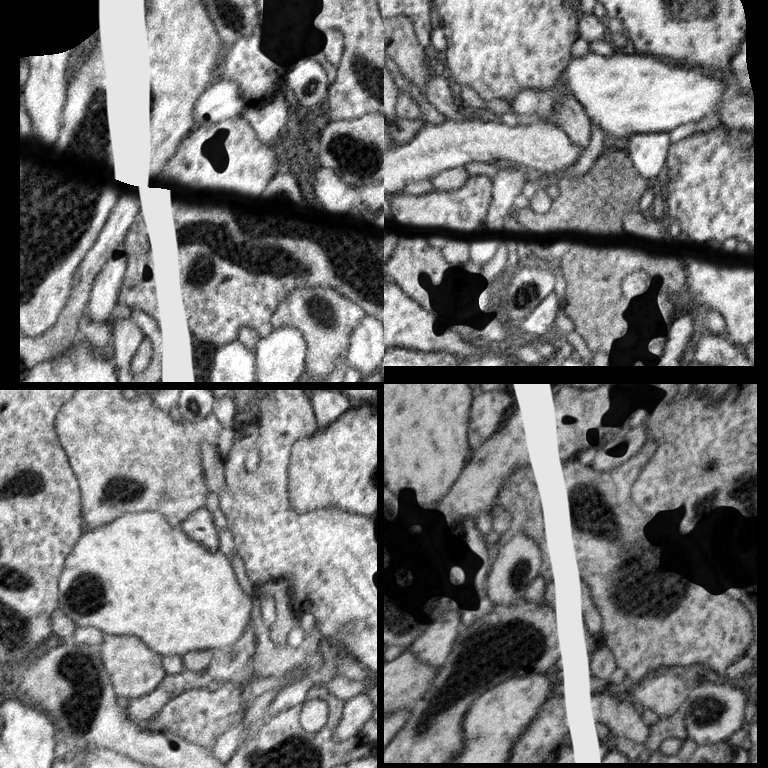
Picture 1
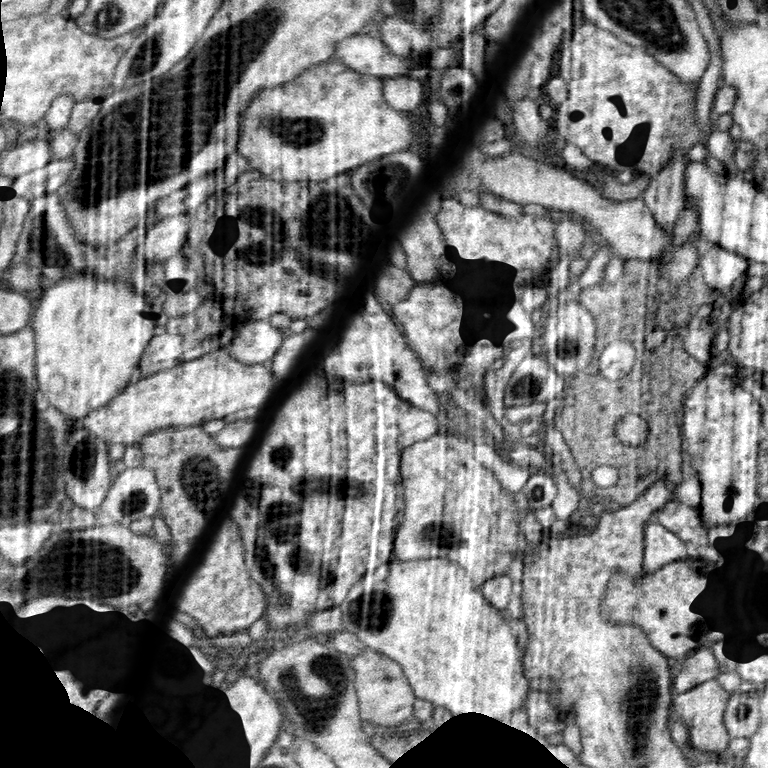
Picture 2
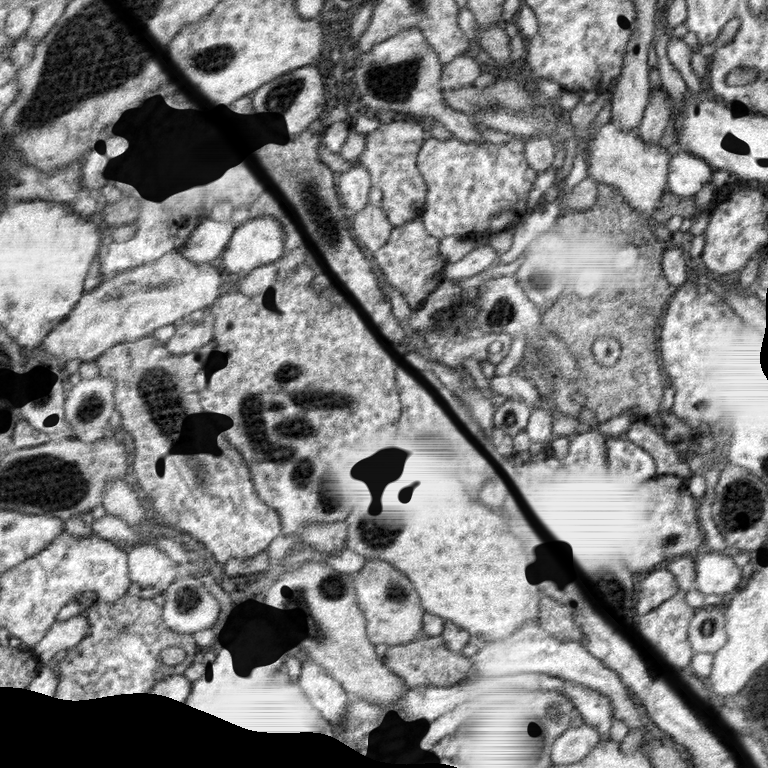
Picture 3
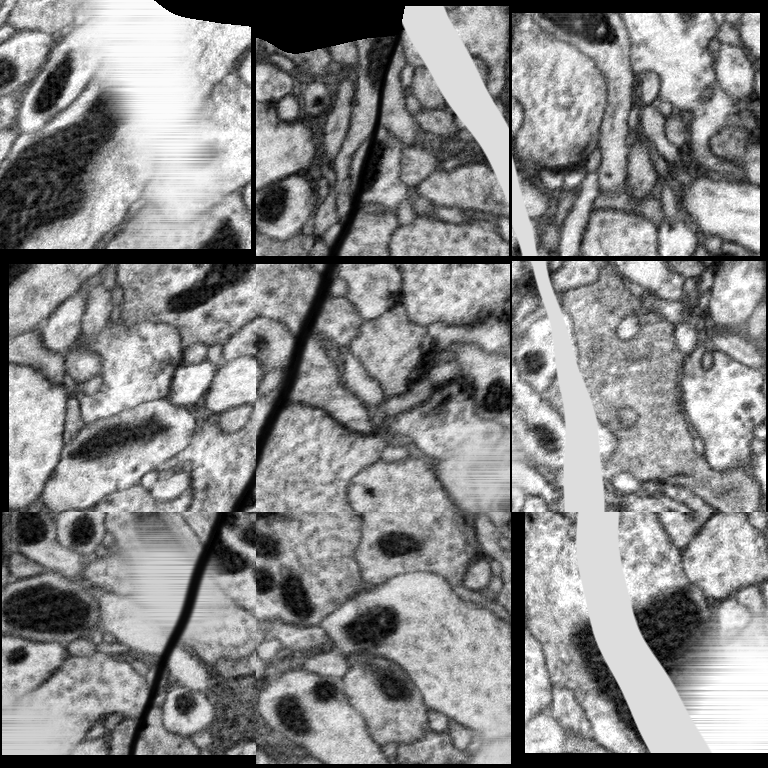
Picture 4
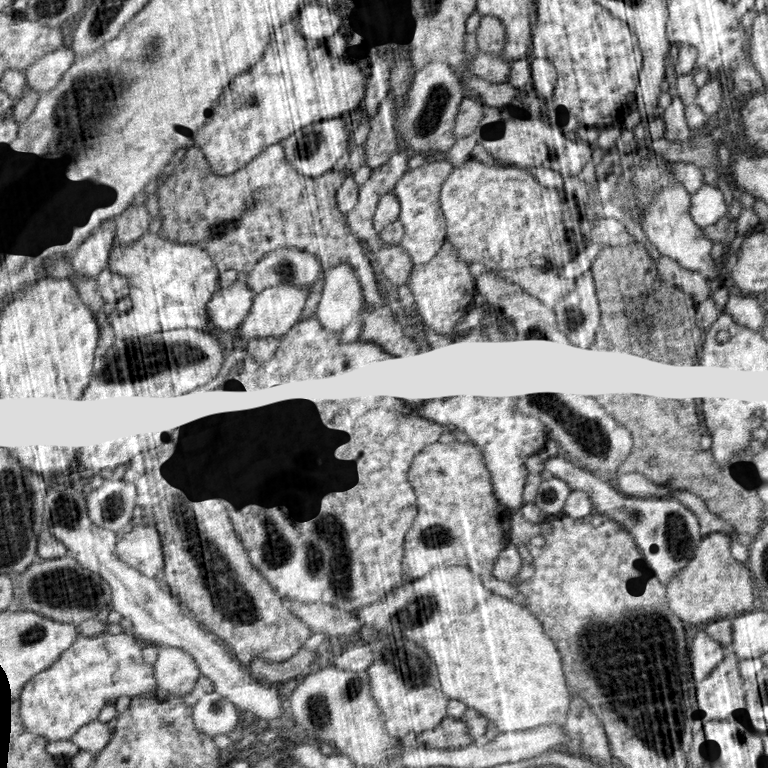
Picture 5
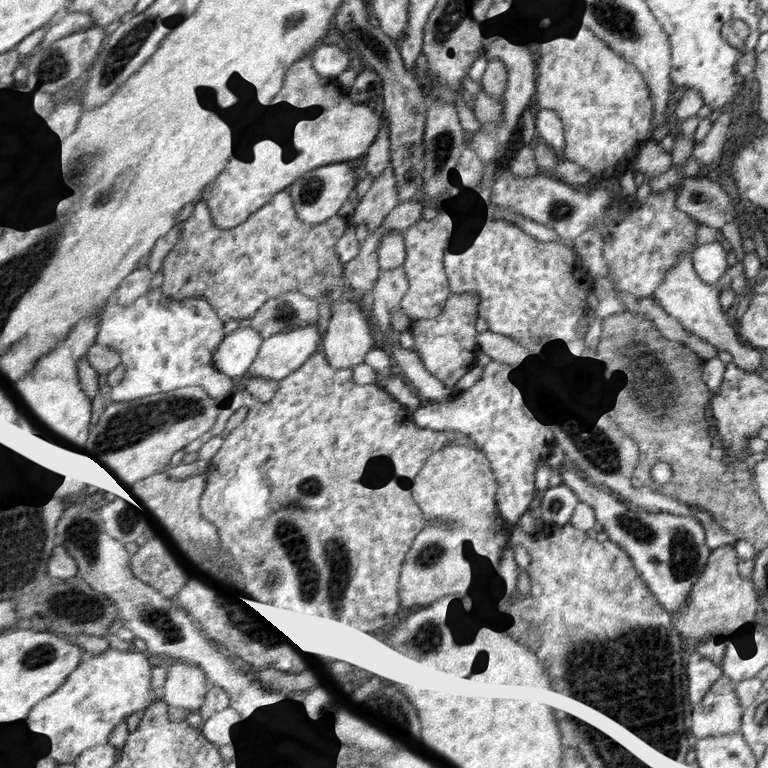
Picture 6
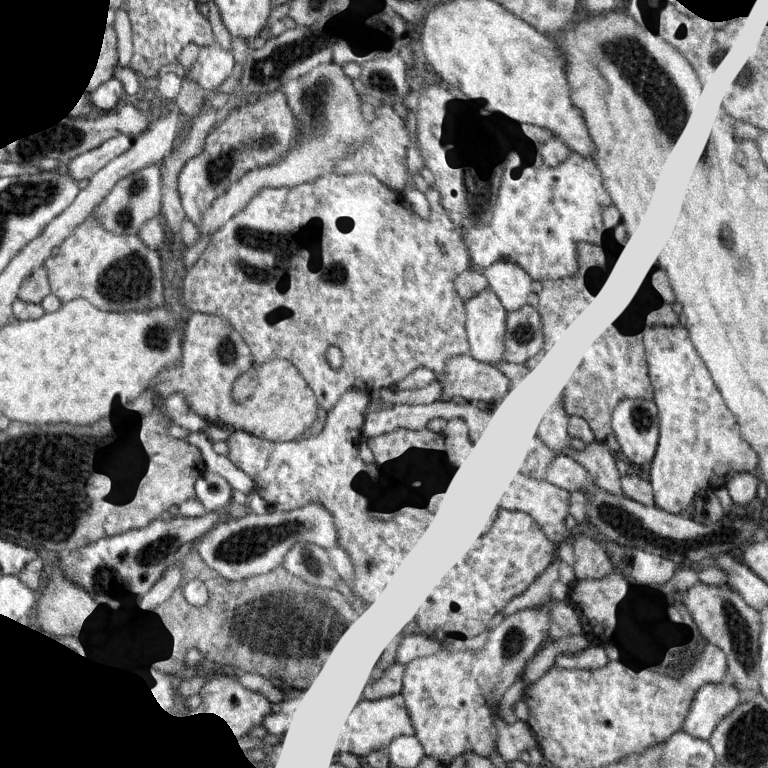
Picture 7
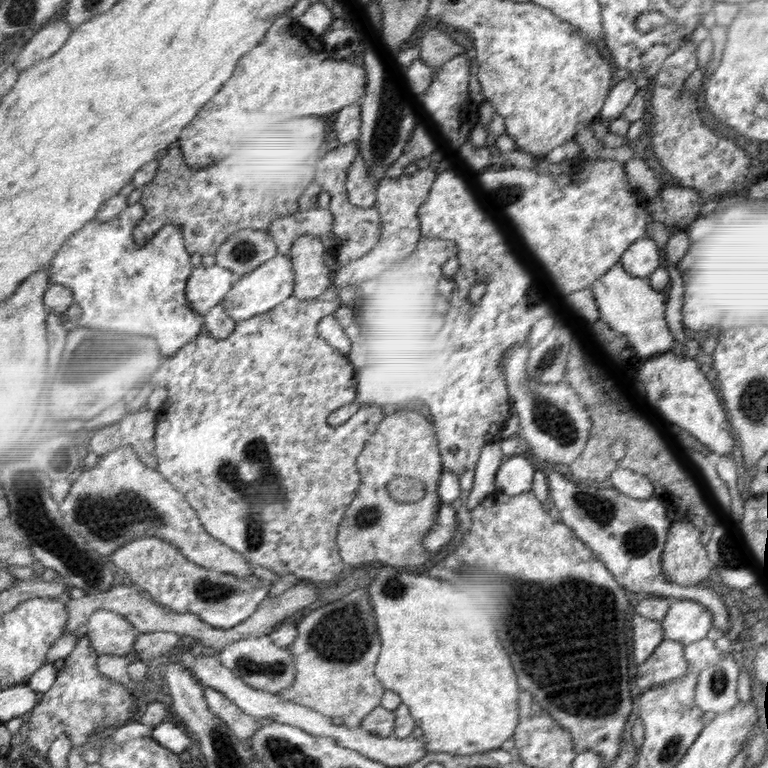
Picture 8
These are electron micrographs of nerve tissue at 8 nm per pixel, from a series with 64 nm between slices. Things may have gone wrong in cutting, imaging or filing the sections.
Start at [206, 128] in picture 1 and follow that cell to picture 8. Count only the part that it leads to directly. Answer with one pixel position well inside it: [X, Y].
[279, 80]

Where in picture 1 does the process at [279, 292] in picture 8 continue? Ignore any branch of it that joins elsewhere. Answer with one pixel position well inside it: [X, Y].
[281, 358]

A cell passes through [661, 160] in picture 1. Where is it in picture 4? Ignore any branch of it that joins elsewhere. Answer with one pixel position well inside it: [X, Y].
[676, 242]

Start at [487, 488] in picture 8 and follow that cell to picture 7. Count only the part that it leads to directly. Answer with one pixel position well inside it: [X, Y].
[239, 480]

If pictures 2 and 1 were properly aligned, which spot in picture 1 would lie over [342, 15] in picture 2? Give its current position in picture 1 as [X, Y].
[198, 69]

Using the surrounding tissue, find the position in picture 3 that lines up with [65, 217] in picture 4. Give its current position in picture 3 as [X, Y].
[120, 77]

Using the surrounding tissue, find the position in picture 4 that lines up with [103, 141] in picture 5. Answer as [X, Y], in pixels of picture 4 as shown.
[55, 206]

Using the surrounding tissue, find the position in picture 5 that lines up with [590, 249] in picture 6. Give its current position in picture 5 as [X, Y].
[587, 188]

